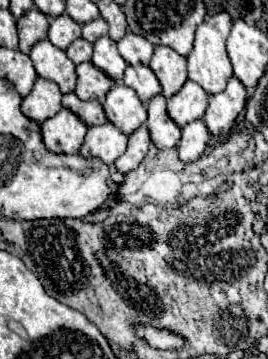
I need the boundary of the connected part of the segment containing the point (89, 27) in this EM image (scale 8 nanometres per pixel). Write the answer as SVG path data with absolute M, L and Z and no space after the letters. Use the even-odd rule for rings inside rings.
M95 18L87 24L83 24L83 38L89 40L89 42L95 42L99 36L105 36L107 34L107 22L103 18Z

